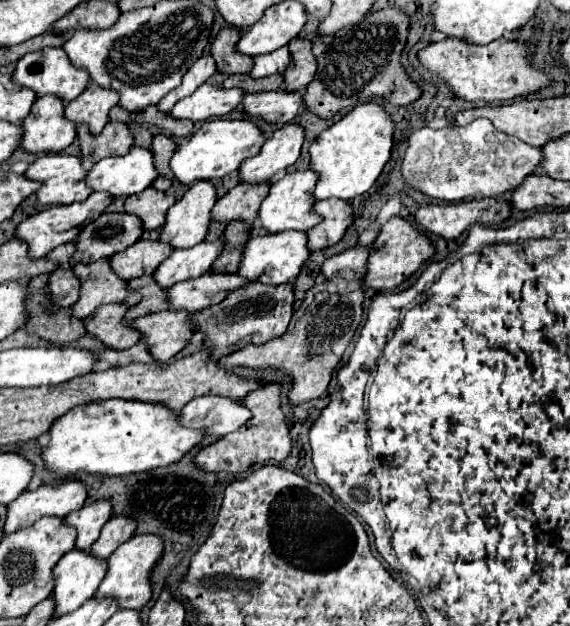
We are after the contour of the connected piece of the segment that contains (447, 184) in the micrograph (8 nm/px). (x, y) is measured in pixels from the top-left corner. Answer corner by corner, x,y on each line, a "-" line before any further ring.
477,118
467,126
447,126
441,130
419,128
409,136
409,146
401,164
403,180
417,192
431,198
457,202
473,196
499,196
517,188
525,176
535,172
541,150
515,136
497,132
487,118

